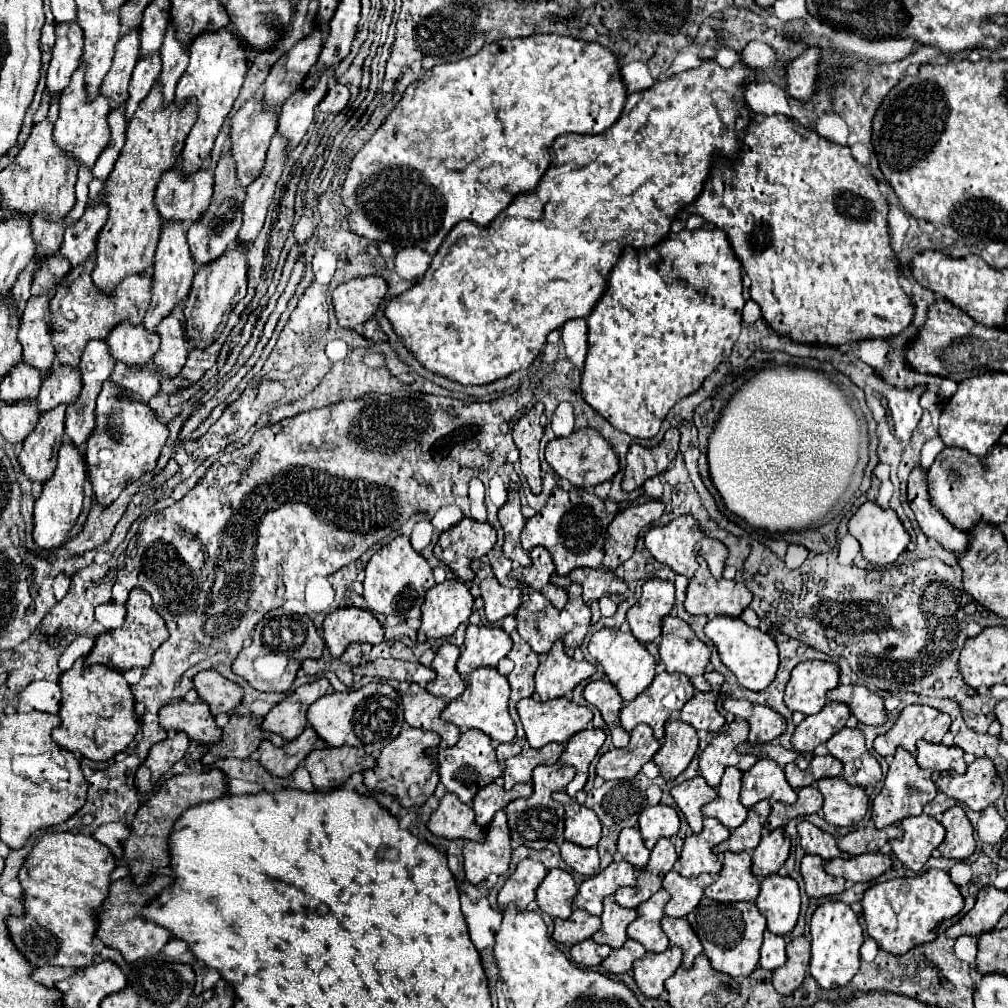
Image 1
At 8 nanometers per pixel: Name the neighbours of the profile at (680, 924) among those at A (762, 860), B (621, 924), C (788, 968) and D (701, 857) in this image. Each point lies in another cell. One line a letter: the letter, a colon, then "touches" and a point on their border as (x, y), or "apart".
A: apart
B: apart
C: apart
D: apart

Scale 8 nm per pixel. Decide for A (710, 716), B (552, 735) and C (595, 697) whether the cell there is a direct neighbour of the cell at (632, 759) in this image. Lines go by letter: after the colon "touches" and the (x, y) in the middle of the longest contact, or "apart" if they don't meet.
A: apart
B: apart
C: touches (626, 744)

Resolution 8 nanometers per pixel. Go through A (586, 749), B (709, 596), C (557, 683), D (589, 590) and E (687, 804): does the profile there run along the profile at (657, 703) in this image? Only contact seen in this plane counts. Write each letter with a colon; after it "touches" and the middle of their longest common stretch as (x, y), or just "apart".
A: apart
B: apart
C: apart
D: apart
E: apart

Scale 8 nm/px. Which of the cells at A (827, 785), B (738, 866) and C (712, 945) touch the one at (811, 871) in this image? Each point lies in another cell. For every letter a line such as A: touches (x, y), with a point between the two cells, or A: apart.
A: apart
B: apart
C: apart

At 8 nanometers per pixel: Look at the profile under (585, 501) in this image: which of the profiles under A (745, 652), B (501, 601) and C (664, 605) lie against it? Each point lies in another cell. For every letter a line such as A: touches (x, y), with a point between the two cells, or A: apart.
A: apart
B: apart
C: apart

